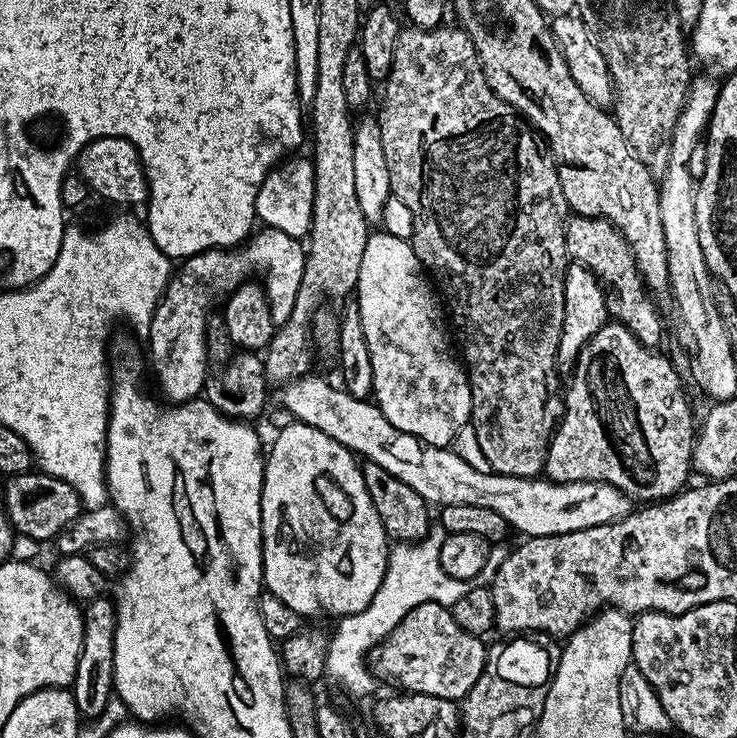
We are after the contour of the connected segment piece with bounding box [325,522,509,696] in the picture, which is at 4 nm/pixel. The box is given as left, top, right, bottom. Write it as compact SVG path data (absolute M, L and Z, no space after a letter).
M438 522L433 523L427 535L419 541L399 541L388 553L386 574L382 586L378 588L370 606L358 614L341 617L335 624L336 630L331 633L328 643L327 666L325 671L329 679L340 682L343 688L354 696L368 696L378 685L377 677L366 663L368 653L373 651L381 640L392 632L398 624L416 606L438 604L452 607L468 590L491 585L498 566L508 557L509 549L504 546L489 547L486 566L476 578L464 580L459 575L447 574L440 558L448 533Z

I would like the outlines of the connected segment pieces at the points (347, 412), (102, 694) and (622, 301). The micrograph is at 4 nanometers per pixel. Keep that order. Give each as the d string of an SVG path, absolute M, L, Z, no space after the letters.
M316 375L300 376L281 387L284 389L280 392L280 404L292 415L289 417L322 430L322 434L334 438L357 457L366 456L367 461L382 466L382 470L390 470L390 474L402 478L410 490L418 490L429 505L486 506L486 510L502 514L509 529L516 531L517 528L524 538L570 534L590 526L612 524L634 511L632 497L606 482L571 480L556 484L547 478L500 476L491 470L474 470L474 466L451 447L425 444L414 434L398 430L371 399L351 396L343 387L335 388Z
M91 599L83 609L82 654L78 654L78 670L70 685L76 709L85 721L102 715L116 687L116 606L111 599L104 599Z
M569 215L564 225L569 261L588 268L602 286L609 317L626 326L640 342L650 349L664 336L664 320L656 309L653 293L644 283L644 275L636 265L634 254L623 234L605 216Z

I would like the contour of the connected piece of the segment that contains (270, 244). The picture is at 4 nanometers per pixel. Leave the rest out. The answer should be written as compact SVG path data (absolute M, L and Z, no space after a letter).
M261 227L259 231L249 235L243 246L211 248L208 252L187 257L168 281L161 302L152 315L146 339L156 380L169 396L169 401L195 400L201 395L204 368L208 364L204 331L207 330L210 306L215 296L230 294L249 278L255 277L252 275L257 272L268 296L274 322L279 326L290 318L298 298L298 286L302 286L305 245L290 234L282 234L282 230Z

